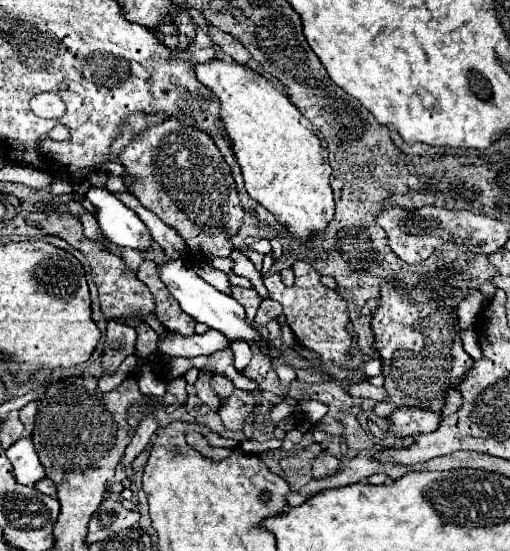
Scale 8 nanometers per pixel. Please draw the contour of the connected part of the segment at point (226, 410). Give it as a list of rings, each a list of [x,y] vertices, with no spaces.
[[[234,390],[232,396],[228,396],[220,408],[220,418],[228,430],[242,430],[244,418],[252,412],[254,408],[254,398],[248,396],[244,390]]]

